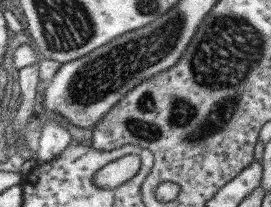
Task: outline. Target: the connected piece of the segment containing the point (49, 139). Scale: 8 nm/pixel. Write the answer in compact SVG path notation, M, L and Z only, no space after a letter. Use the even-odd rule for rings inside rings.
M48 117L41 131L40 147L37 151L40 163L50 162L58 158L71 143L72 134L62 128L60 120Z

